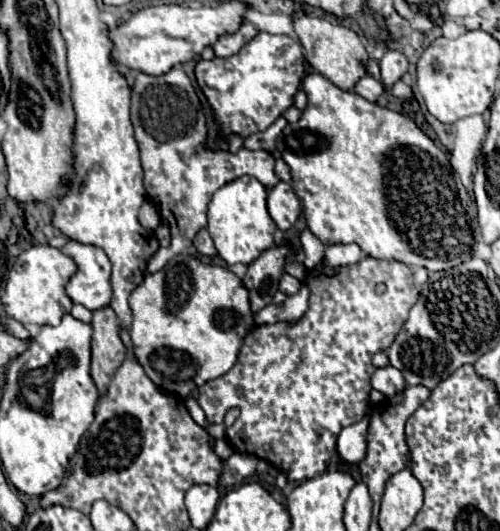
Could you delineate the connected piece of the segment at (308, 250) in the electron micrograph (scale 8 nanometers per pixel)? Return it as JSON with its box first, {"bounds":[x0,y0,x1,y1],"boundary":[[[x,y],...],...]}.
{"bounds":[301,229,325,271],"boundary":[[[305,229],[301,233],[301,245],[303,245],[303,251],[307,255],[305,267],[309,271],[317,269],[323,263],[323,251],[325,251],[325,247],[321,245],[321,241],[317,241],[317,237],[313,237],[313,233],[309,233],[309,229]]]}

